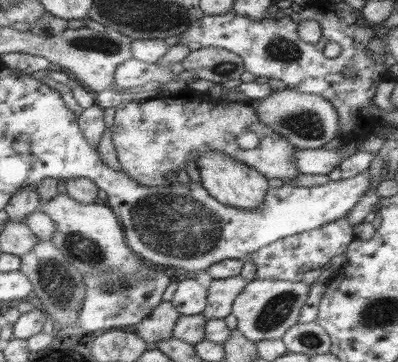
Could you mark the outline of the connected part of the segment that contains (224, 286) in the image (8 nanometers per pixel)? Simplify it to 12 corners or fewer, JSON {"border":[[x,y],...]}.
{"border":[[241,275],[212,279],[205,320],[223,320],[247,281]]}

